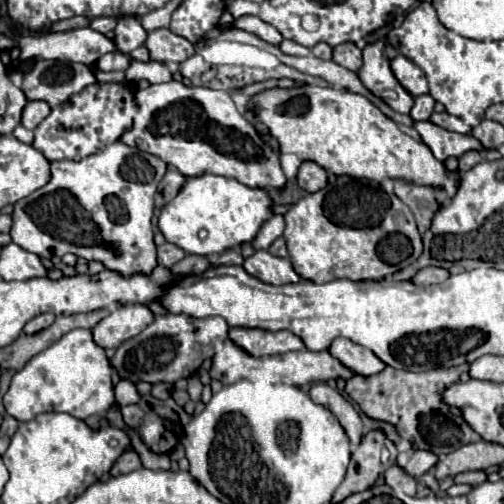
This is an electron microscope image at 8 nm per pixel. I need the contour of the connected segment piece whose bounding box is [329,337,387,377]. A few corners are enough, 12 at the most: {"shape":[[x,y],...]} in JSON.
{"shape":[[343,337],[333,339],[329,353],[363,377],[387,367],[373,351]]}

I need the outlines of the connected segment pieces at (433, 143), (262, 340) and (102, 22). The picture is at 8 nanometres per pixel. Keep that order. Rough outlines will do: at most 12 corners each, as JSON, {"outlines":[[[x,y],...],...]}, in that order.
{"outlines":[[[431,121],[413,123],[439,161],[469,149],[483,151],[475,137],[443,131]],[[231,327],[229,339],[253,357],[303,351],[291,331]],[[99,17],[91,27],[99,33],[115,29],[117,19]]]}

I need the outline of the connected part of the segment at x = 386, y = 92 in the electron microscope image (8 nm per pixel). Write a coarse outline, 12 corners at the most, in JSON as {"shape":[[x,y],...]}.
{"shape":[[381,41],[363,49],[359,79],[393,111],[413,97],[395,79]]}

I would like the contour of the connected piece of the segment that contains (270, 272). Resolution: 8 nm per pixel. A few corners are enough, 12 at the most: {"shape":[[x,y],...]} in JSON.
{"shape":[[255,251],[243,269],[269,285],[297,283],[289,259]]}

